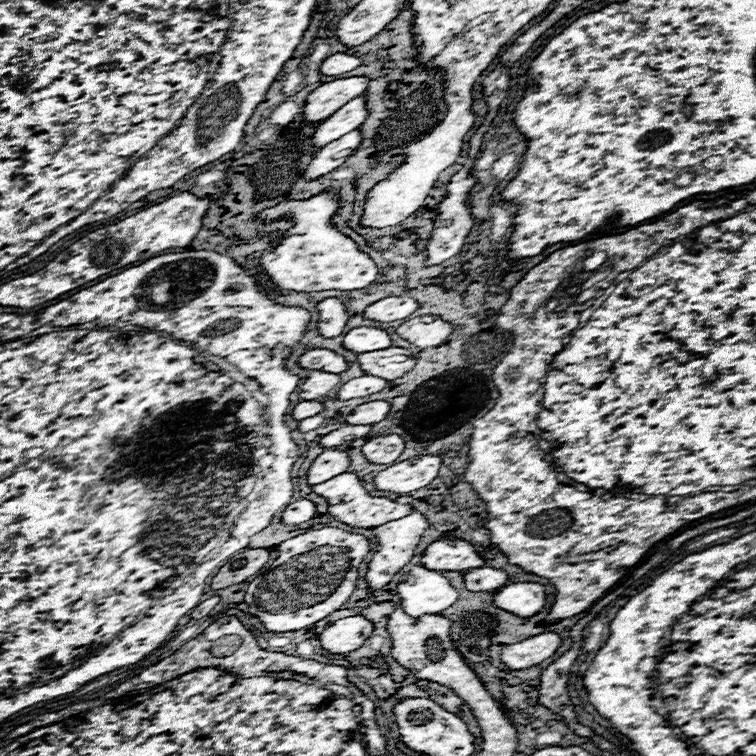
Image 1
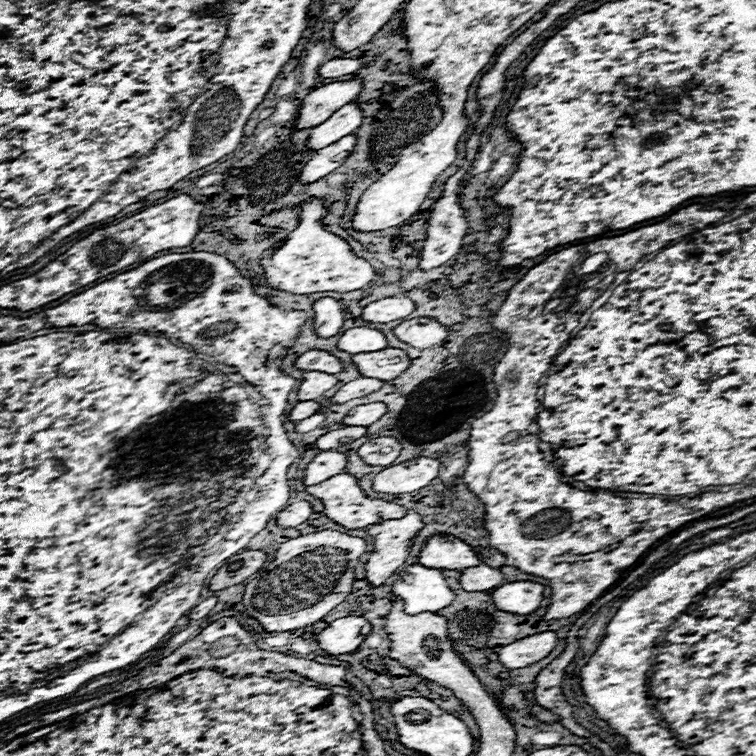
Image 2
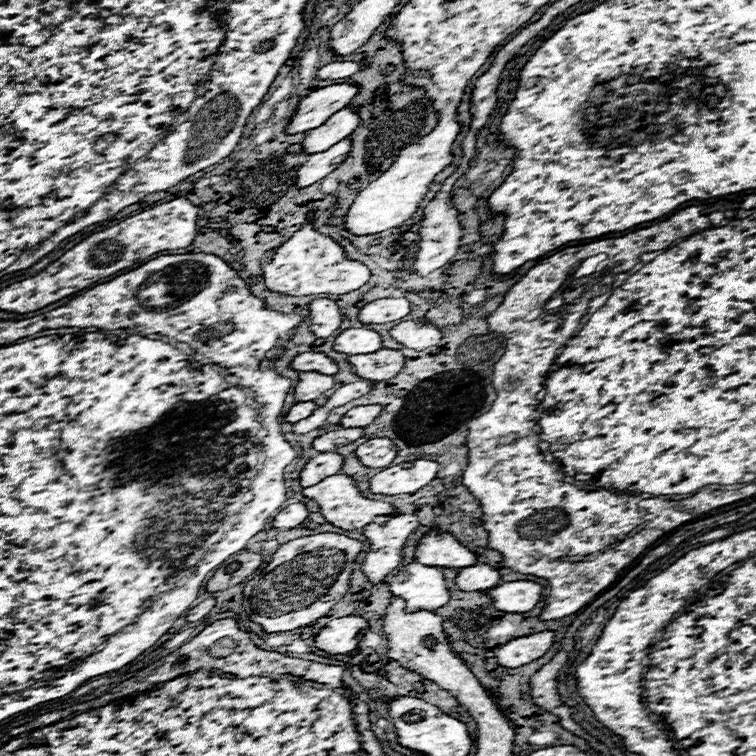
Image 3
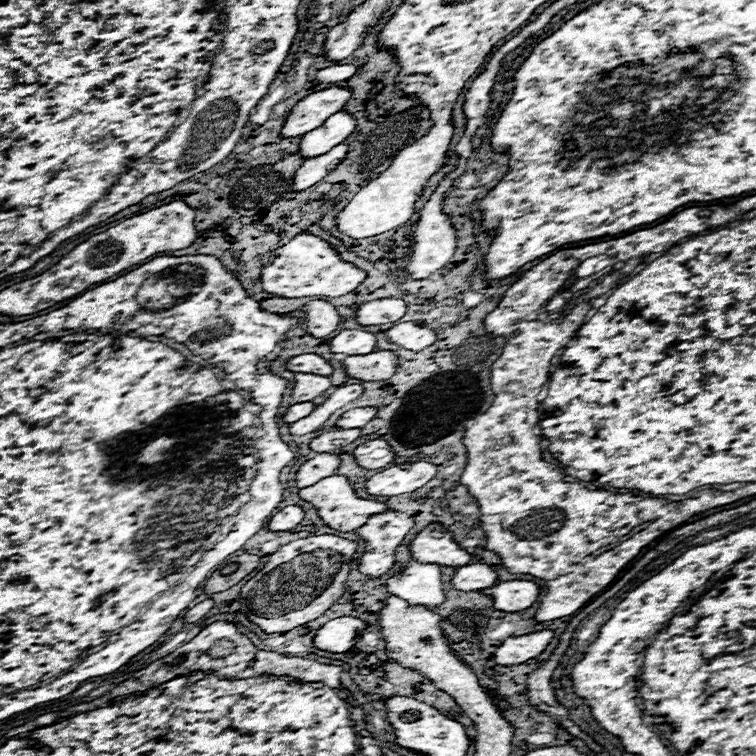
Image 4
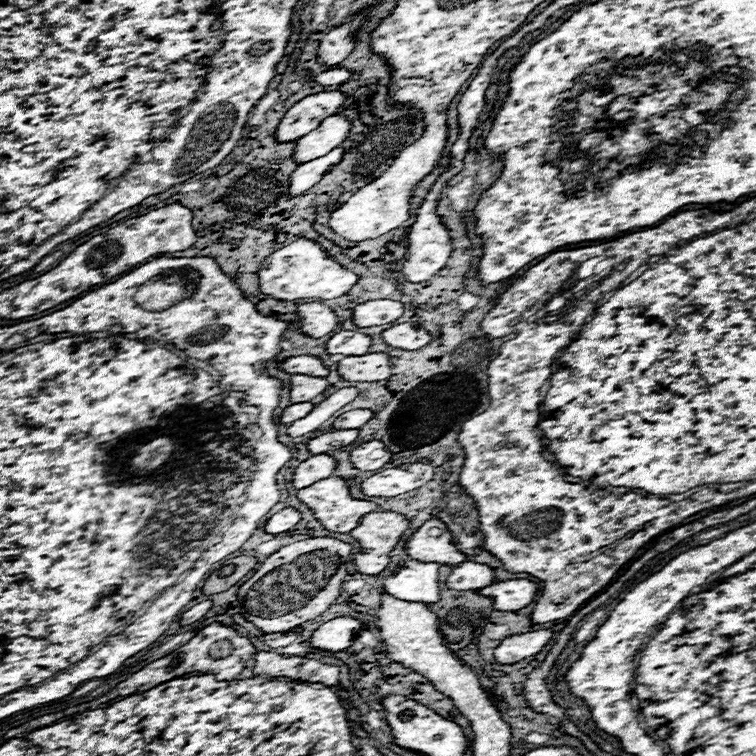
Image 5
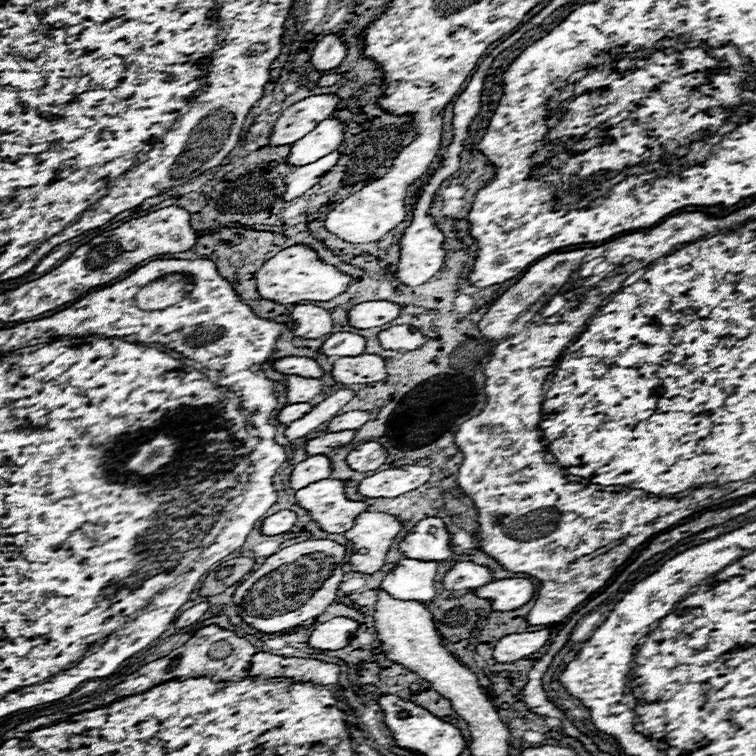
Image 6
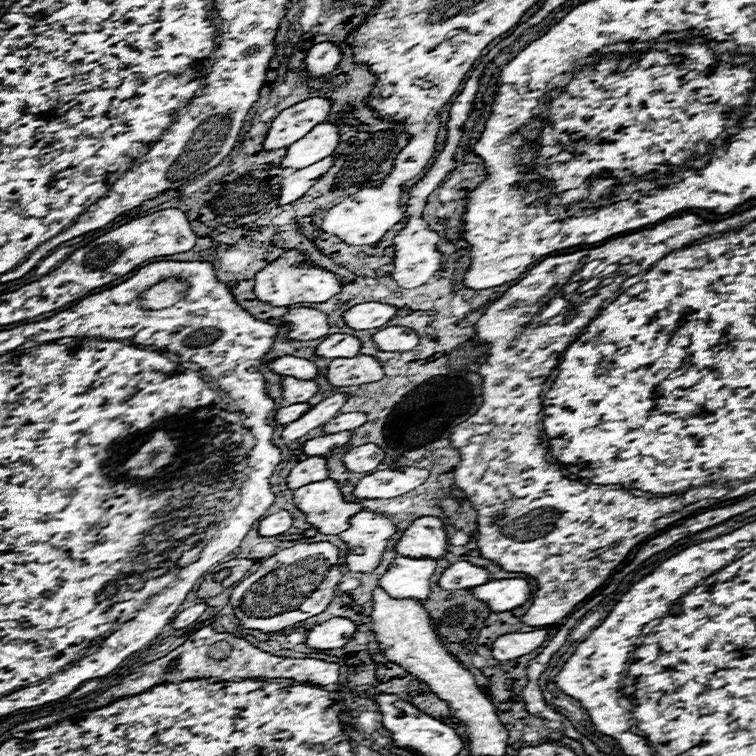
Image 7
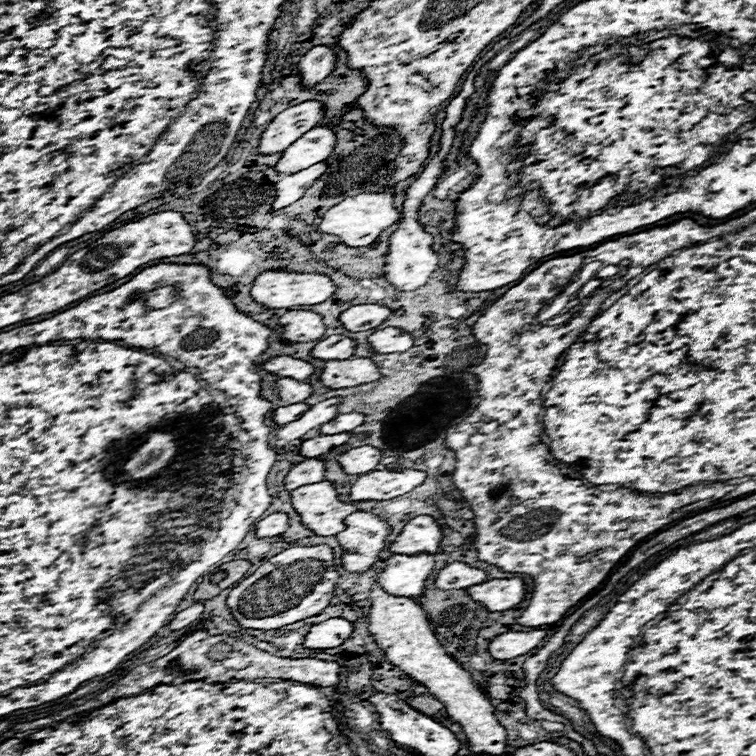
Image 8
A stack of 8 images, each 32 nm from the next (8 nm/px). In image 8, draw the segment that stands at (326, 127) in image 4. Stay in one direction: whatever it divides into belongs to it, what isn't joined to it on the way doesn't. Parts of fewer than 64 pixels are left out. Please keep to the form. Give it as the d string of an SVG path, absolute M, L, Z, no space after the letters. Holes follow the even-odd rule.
M316 126L284 150L280 162L276 164L276 170L282 174L292 174L292 172L304 170L304 168L328 158L332 154L334 146L336 146L334 130L330 130L326 126Z

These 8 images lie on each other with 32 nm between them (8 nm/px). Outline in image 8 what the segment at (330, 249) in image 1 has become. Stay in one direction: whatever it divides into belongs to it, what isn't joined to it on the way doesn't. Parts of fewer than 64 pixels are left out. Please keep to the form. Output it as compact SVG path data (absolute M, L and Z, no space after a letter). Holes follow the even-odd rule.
M266 270L258 274L250 294L268 308L312 306L328 300L336 292L328 274Z

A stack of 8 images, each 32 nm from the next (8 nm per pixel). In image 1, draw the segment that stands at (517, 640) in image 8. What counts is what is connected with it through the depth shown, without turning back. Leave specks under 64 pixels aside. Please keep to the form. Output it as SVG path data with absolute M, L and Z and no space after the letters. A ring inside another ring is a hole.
M544 632L532 638L526 638L522 642L504 646L500 658L510 670L524 670L550 658L560 648L560 644L562 644L562 638L556 632Z

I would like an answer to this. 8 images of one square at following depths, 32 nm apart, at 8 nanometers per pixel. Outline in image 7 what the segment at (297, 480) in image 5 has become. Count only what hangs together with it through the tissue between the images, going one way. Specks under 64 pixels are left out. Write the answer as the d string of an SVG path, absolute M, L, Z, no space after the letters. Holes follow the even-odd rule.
M310 456L302 462L298 462L292 472L288 474L288 488L296 490L304 484L312 484L316 480L328 478L328 464L324 456Z

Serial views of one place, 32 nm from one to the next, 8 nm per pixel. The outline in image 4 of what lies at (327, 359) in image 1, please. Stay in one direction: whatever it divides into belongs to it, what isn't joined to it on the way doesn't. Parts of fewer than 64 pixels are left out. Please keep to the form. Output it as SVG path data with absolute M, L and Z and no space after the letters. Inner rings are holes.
M320 354L294 356L292 360L288 360L286 368L292 372L320 372L324 376L330 376L334 372L334 368L328 364L328 360L322 358Z

